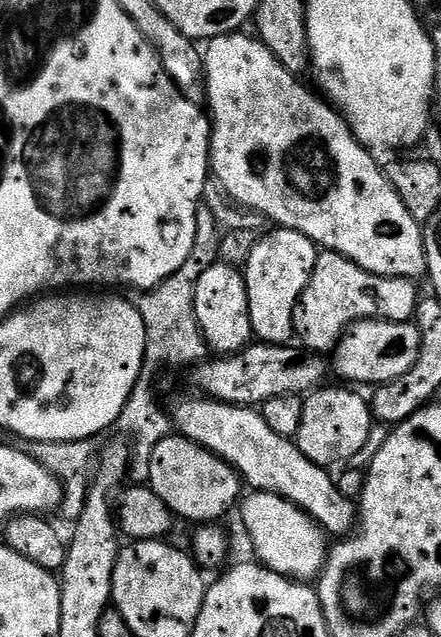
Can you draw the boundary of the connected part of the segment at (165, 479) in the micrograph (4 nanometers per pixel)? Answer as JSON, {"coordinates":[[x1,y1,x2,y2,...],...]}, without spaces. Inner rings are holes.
{"coordinates":[[180,436,163,439,151,452,148,485,178,519,186,518,196,524,213,524,221,520,217,518,223,517,233,505,234,509,243,494,242,479,232,466,218,454]]}

